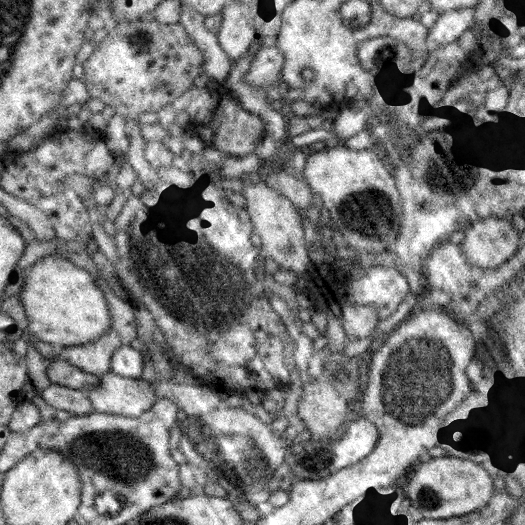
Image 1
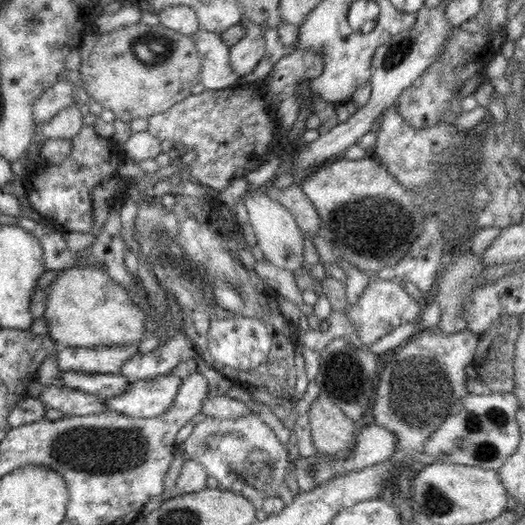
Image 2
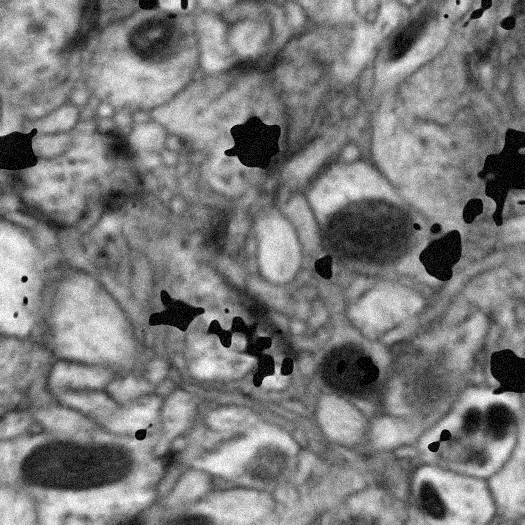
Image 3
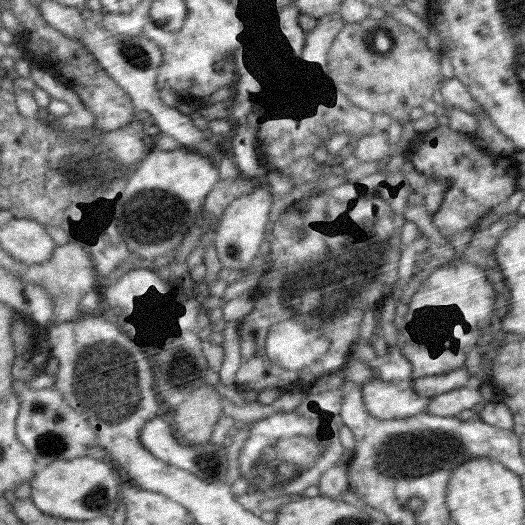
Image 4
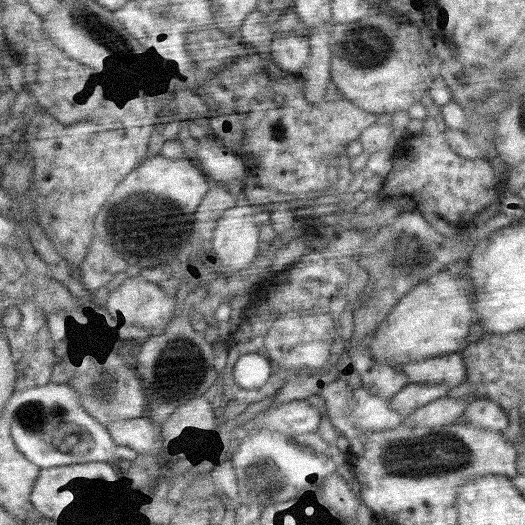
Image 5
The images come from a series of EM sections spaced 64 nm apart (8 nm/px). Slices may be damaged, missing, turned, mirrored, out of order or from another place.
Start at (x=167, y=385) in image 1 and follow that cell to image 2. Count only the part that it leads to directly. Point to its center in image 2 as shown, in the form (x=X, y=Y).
(x=222, y=408)

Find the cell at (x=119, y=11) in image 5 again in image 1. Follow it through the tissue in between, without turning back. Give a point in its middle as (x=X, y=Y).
(x=312, y=35)

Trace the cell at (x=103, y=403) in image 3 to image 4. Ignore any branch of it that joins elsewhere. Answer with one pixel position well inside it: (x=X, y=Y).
(x=433, y=387)

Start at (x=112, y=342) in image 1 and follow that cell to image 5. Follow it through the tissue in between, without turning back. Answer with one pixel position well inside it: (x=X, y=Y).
(x=448, y=371)

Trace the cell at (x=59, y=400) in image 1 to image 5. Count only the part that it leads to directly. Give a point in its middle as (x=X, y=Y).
(x=444, y=412)

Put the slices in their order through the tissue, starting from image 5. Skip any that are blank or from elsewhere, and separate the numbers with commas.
5, 3, 2, 4, 1

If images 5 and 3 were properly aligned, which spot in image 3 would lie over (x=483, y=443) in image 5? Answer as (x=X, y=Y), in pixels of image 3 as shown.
(x=10, y=456)

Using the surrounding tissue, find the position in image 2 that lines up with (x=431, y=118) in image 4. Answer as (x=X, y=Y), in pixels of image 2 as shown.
(x=94, y=121)

